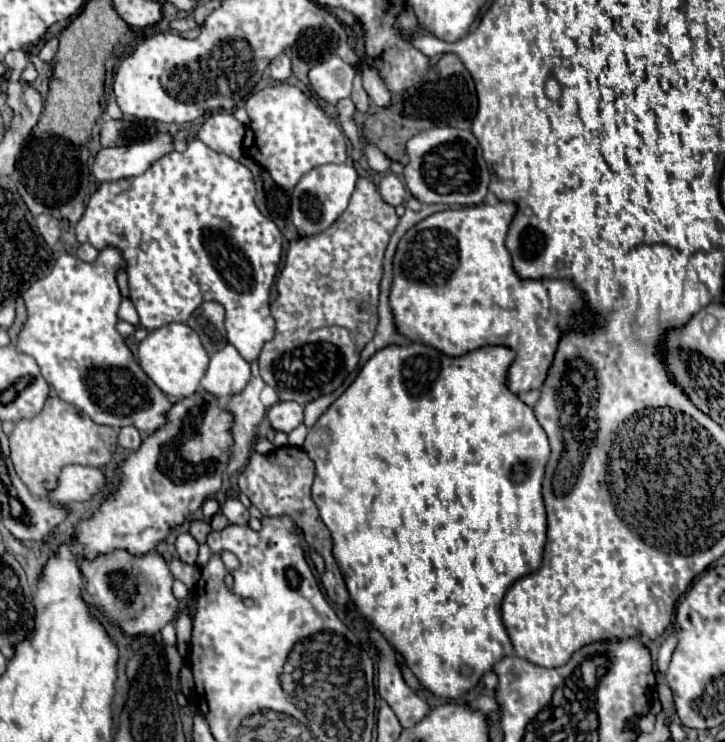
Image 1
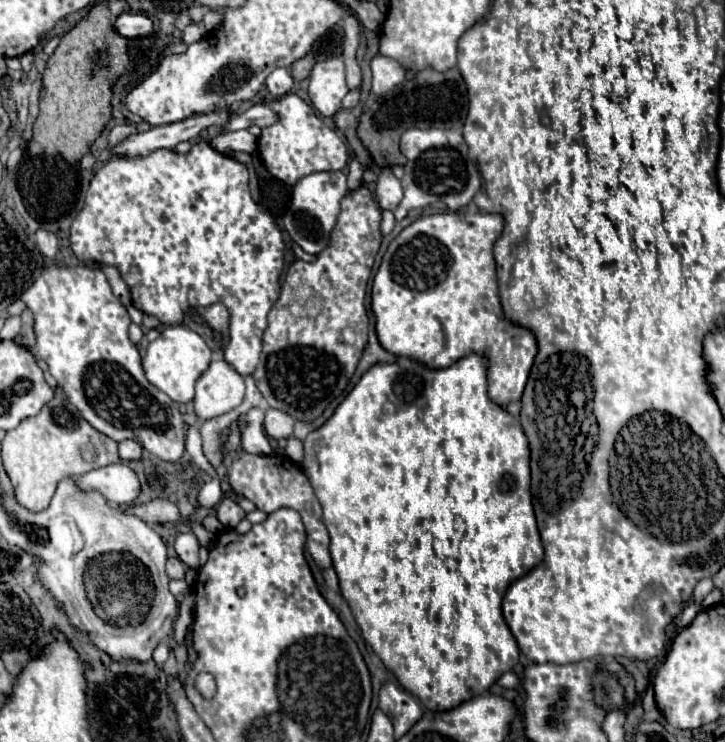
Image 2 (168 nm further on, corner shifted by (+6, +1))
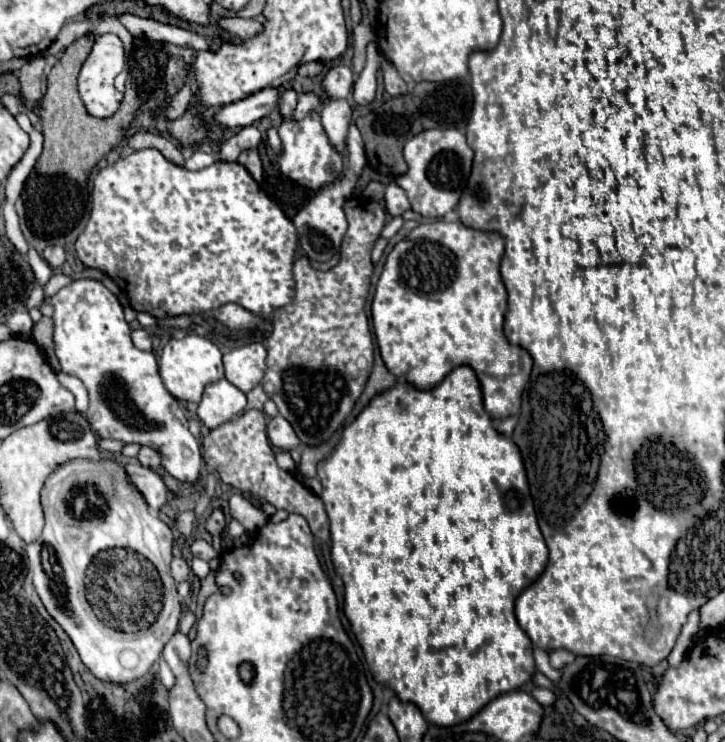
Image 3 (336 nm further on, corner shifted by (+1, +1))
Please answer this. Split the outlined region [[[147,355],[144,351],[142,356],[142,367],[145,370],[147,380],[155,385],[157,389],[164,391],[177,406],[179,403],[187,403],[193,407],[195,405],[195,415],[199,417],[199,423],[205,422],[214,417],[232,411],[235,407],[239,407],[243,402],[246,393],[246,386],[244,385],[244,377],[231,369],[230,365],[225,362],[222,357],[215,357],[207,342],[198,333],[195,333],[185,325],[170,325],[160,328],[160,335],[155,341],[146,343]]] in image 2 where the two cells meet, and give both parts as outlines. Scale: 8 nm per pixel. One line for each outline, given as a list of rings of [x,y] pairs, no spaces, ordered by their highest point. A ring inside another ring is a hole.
[[[170,325],[160,328],[160,335],[155,341],[146,343],[147,355],[144,351],[142,356],[142,367],[145,370],[147,380],[155,385],[157,389],[164,391],[177,406],[179,403],[191,405],[195,395],[197,379],[209,368],[209,364],[215,359],[214,353],[203,340],[203,337],[195,333],[185,325]]]
[[[215,357],[209,364],[209,368],[197,379],[194,392],[191,407],[195,405],[195,415],[199,417],[199,423],[202,423],[239,407],[243,402],[246,386],[244,385],[244,377],[233,371],[222,357]]]

